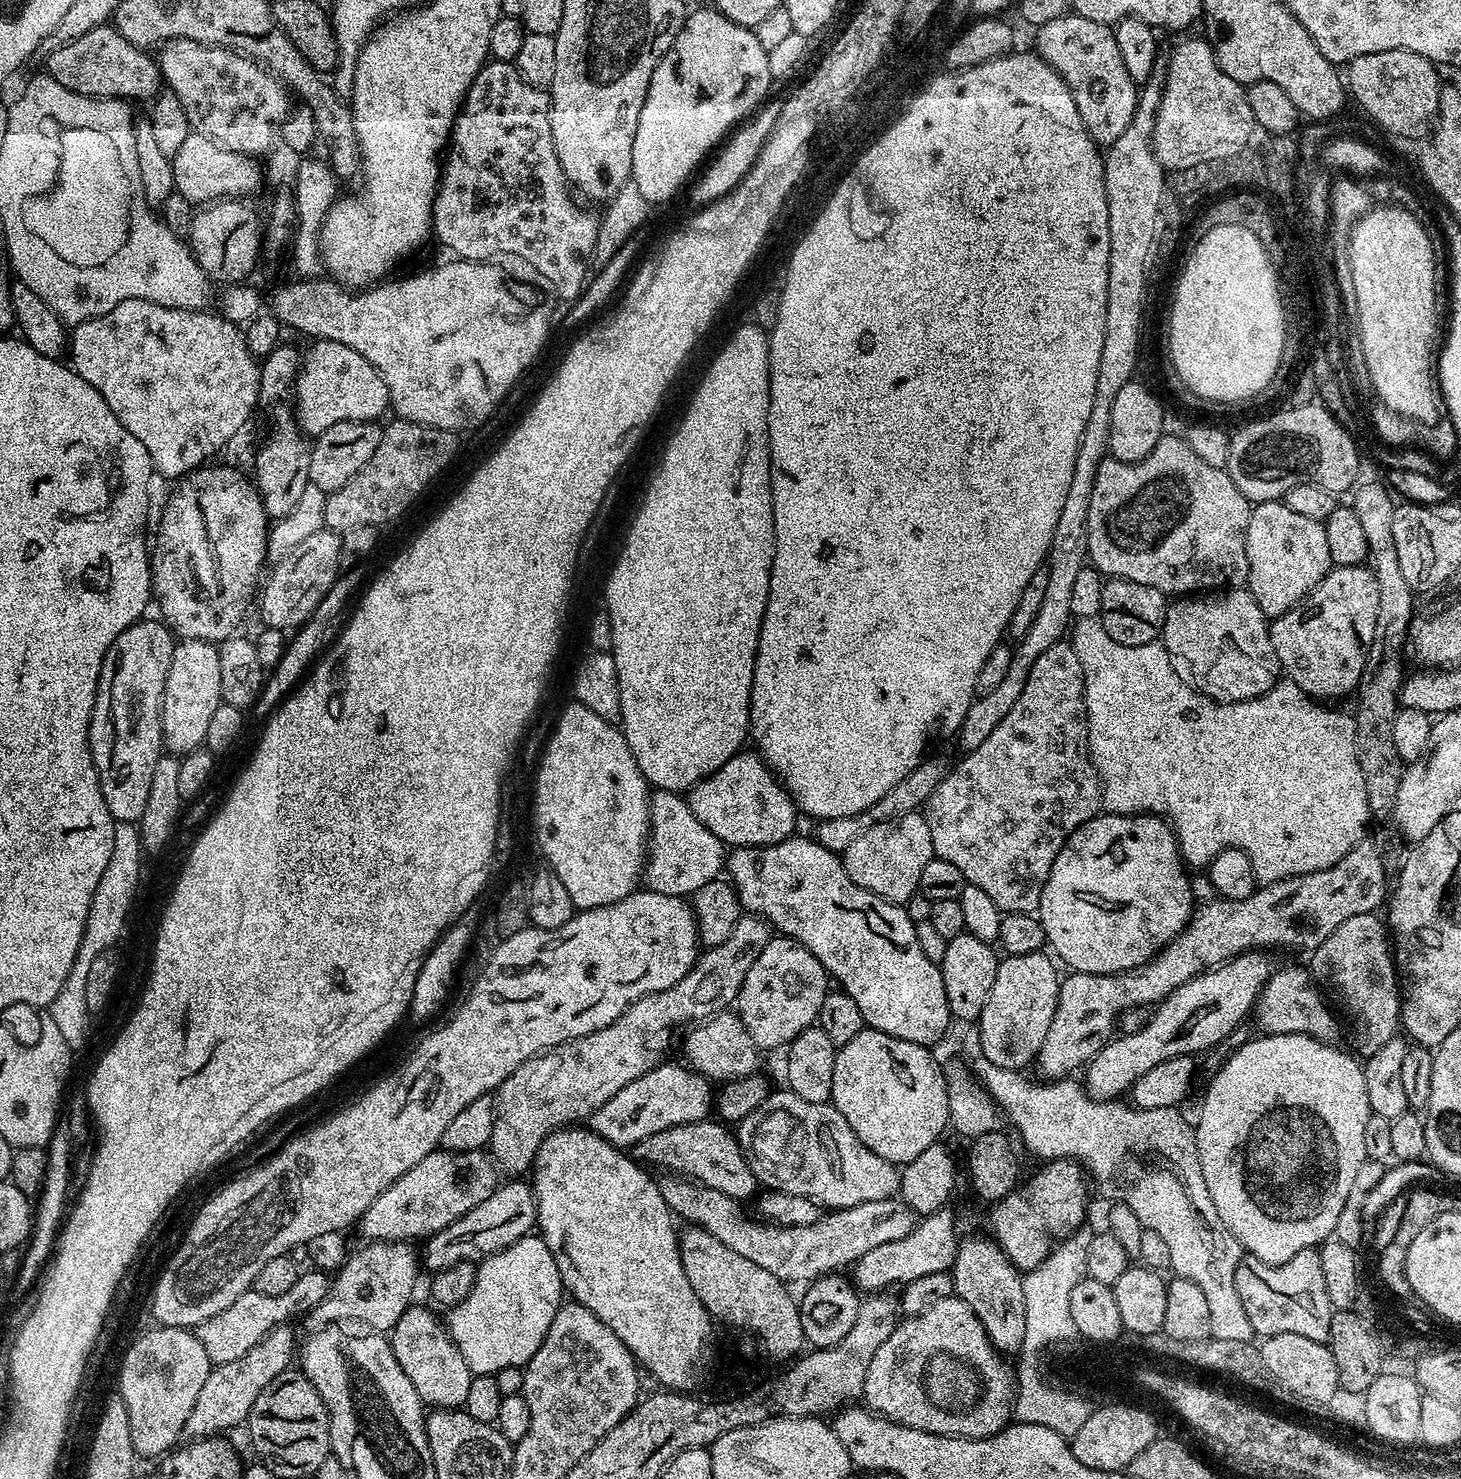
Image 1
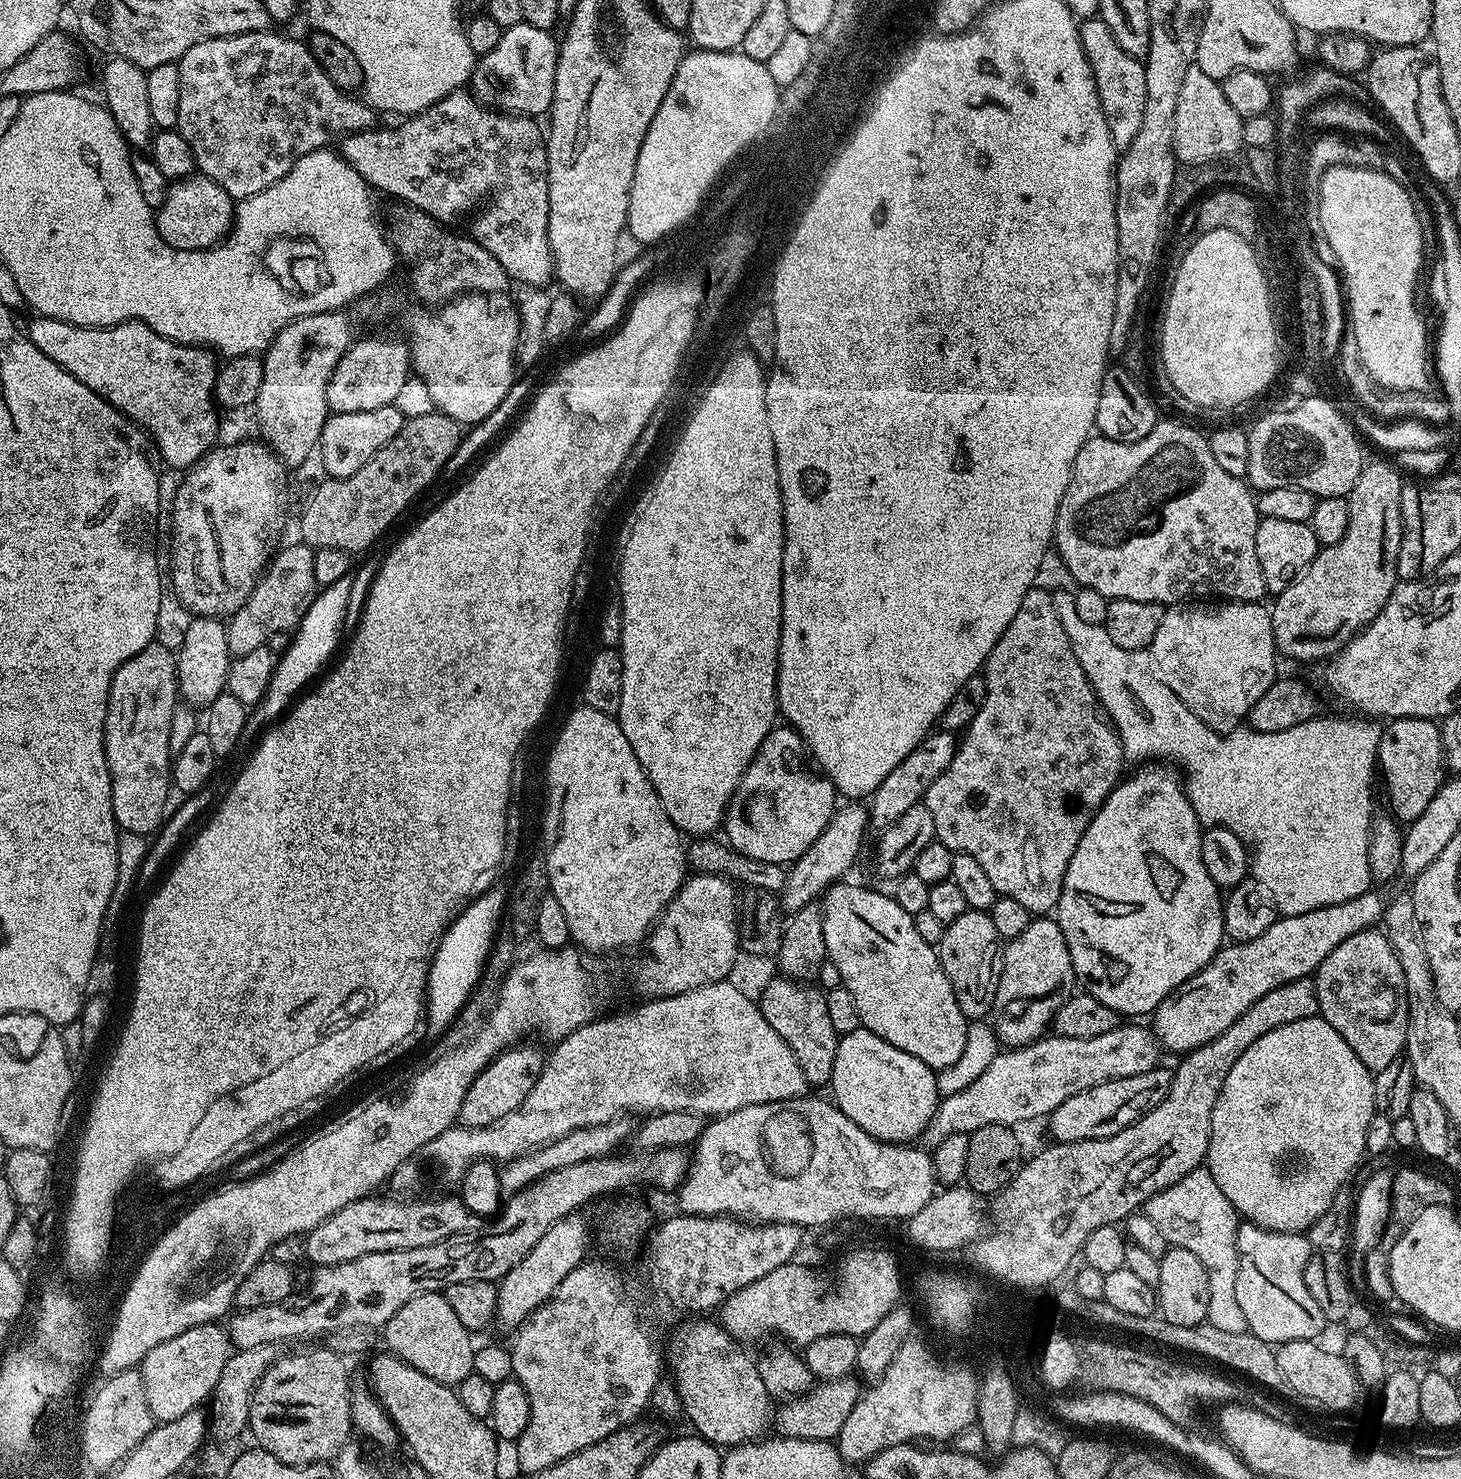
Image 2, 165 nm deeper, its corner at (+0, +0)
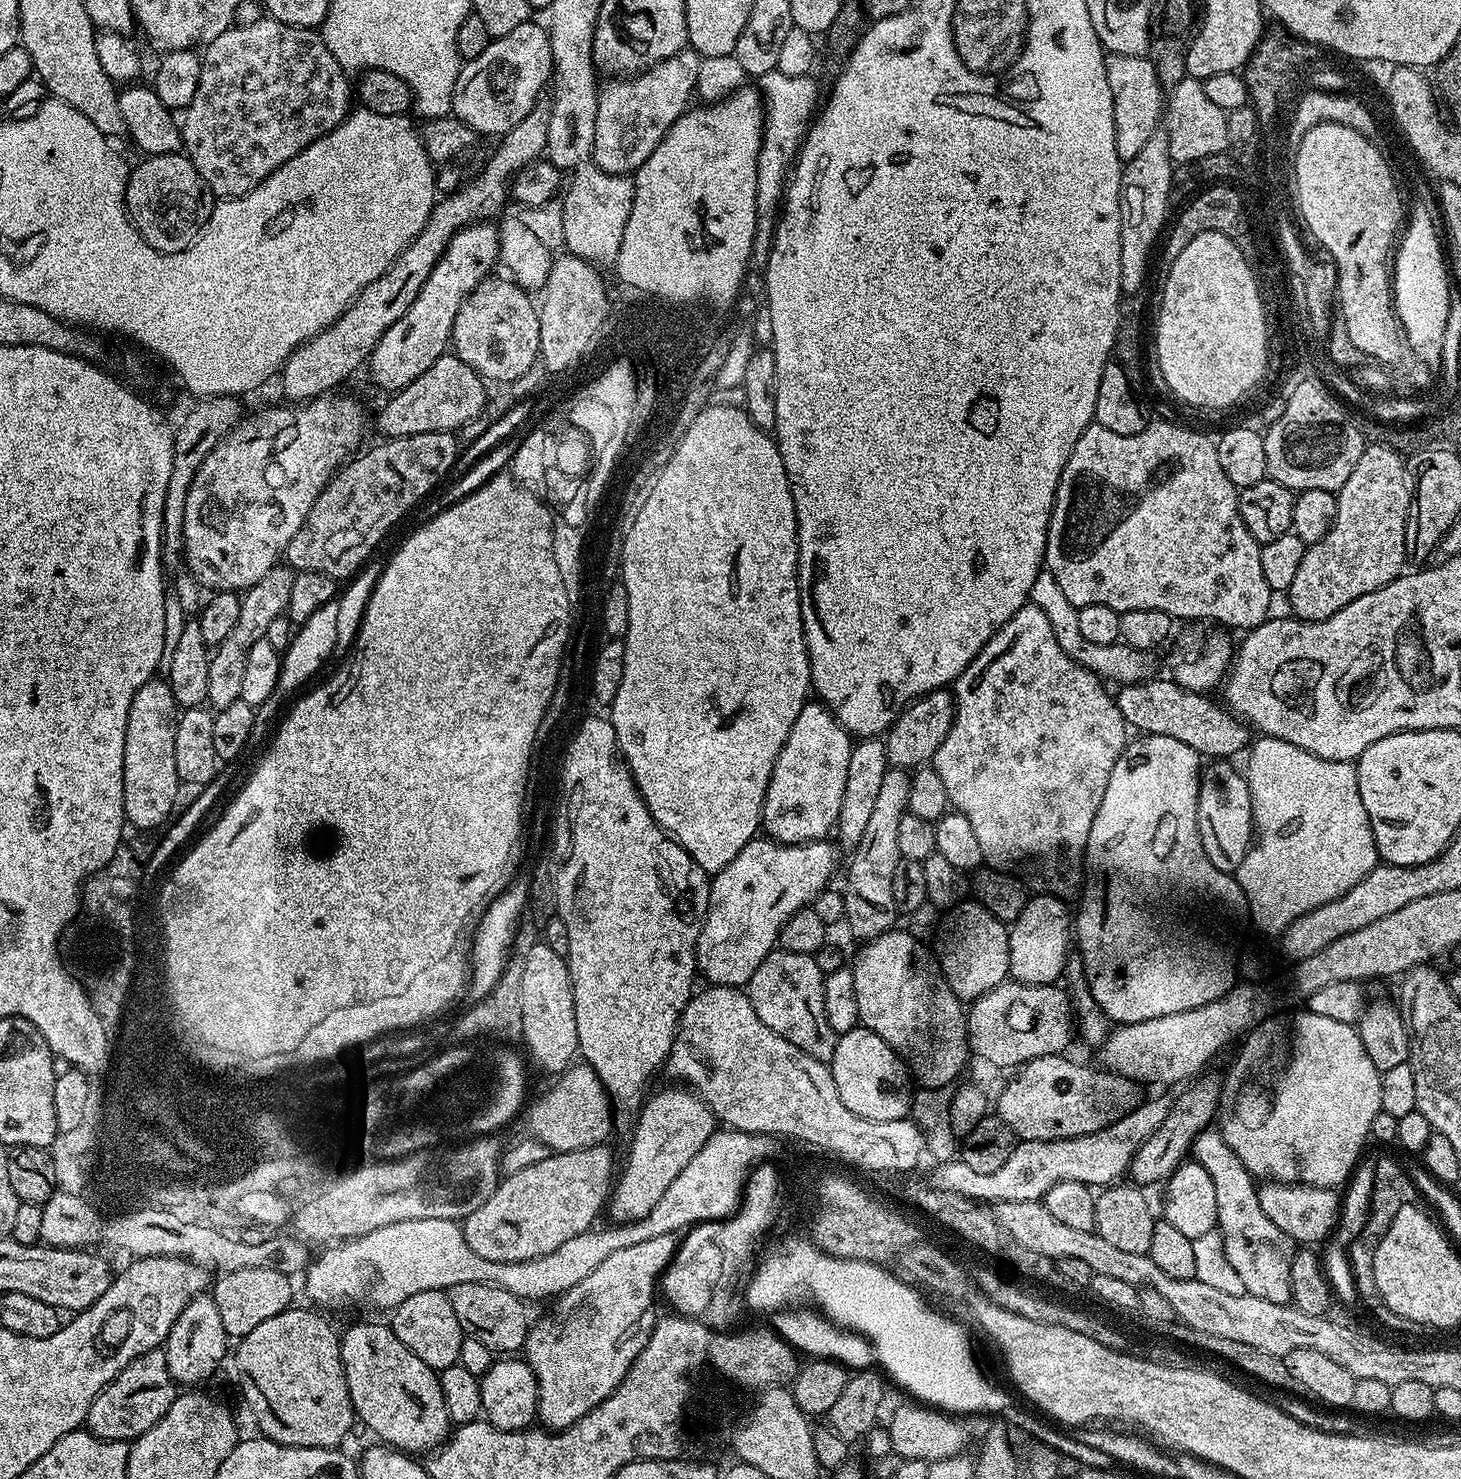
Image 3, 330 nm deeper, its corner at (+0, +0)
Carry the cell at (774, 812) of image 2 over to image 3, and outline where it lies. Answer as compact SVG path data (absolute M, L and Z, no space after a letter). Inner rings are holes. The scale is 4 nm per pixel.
M809 702L802 706L802 714L790 726L790 734L774 762L762 810L762 832L767 839L778 844L810 844L823 841L824 835L836 827L838 810L842 806L842 793L846 786L846 766L850 766L853 737L838 723L827 704Z

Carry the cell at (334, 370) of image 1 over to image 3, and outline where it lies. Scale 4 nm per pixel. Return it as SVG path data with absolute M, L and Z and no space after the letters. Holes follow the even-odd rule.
M495 223L468 224L452 235L442 258L438 258L434 270L430 270L430 278L422 282L418 298L410 302L410 310L406 310L374 346L366 368L372 371L372 380L378 387L391 394L410 386L414 378L426 374L426 370L449 351L455 315L465 298L490 276L491 268L497 266L499 259L499 227Z

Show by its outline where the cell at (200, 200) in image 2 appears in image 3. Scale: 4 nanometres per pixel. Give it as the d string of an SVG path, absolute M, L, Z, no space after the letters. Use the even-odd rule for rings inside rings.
M175 152L141 159L141 164L128 173L128 185L124 195L124 207L128 209L128 219L140 231L141 238L159 252L181 252L190 247L200 237L200 231L212 216L214 197L206 186L202 174L194 170L187 155Z

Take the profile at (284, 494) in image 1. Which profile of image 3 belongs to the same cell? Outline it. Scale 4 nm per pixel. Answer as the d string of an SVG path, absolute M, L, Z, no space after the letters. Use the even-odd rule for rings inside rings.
M541 102L534 106L534 110L530 110L530 114L526 114L526 118L522 118L522 122L518 122L518 126L514 126L514 130L505 132L503 136L499 137L497 144L500 145L497 146L496 153L485 162L484 169L476 176L476 181L473 184L466 185L465 188L458 189L457 192L450 193L445 200L444 197L437 199L426 226L422 226L422 230L412 239L412 243L404 249L403 254L377 280L370 282L370 286L363 288L356 295L356 299L352 301L351 306L332 325L319 332L314 338L307 340L305 344L299 344L290 353L278 376L278 380L284 383L285 394L292 399L289 401L307 402L316 399L318 396L331 393L333 390L339 389L336 387L347 376L352 376L359 368L365 367L366 361L371 357L374 346L380 341L382 334L386 334L386 330L390 326L394 326L394 322L398 322L398 318L402 318L402 314L406 314L406 310L410 310L410 302L414 302L414 298L418 298L418 290L422 290L422 282L426 282L426 278L430 278L430 270L434 270L438 258L442 258L452 235L468 224L488 222L496 218L492 216L498 215L503 210L504 203L510 200L509 181L517 172L539 161L545 155L546 134L550 134L551 117L551 103Z

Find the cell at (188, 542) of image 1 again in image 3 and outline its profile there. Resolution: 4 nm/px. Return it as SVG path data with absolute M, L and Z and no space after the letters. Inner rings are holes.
M340 394L318 396L303 406L264 408L253 416L245 415L206 454L206 462L198 466L194 482L190 482L190 494L186 494L184 558L186 568L196 575L197 582L212 588L208 590L240 594L266 578L269 570L281 563L290 538L306 522L306 514L310 514L310 506L314 506L318 494L322 494L341 465L361 447L364 412L358 401L336 395Z

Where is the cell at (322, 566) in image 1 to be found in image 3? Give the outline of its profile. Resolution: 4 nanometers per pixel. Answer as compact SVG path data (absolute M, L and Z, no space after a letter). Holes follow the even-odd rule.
M274 567L266 574L266 578L259 580L253 588L247 589L240 596L238 622L235 623L234 630L230 630L230 634L226 634L224 641L215 645L214 651L208 658L210 674L212 675L212 688L208 692L207 703L213 709L225 708L230 706L230 702L240 699L242 677L246 671L246 658L250 646L254 646L254 642L264 639L266 626L270 626L270 622L274 622L274 618L285 615L290 602L290 586L293 575L291 567Z

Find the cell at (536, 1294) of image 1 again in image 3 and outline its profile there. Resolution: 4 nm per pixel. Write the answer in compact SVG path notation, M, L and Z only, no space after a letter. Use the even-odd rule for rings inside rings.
M672 1086L676 1088L666 1088L662 1092L652 1096L649 1095L645 1099L638 1115L634 1120L634 1129L636 1128L636 1133L633 1134L632 1149L628 1152L628 1161L624 1164L624 1173L619 1173L618 1183L613 1187L610 1193L610 1212L612 1208L613 1221L616 1222L631 1222L634 1220L644 1220L646 1214L650 1214L650 1210L654 1210L655 1204L662 1198L662 1194L666 1194L666 1189L670 1186L670 1182L674 1182L674 1178L678 1178L678 1174L682 1174L682 1170L686 1170L686 1165L690 1162L690 1158L694 1158L694 1154L698 1154L698 1150L702 1150L702 1146L706 1146L706 1142L711 1138L712 1133L717 1131L718 1121L713 1115L711 1110L709 1110L708 1105L705 1104L703 1100L700 1099L694 1092L686 1089L682 1086Z

